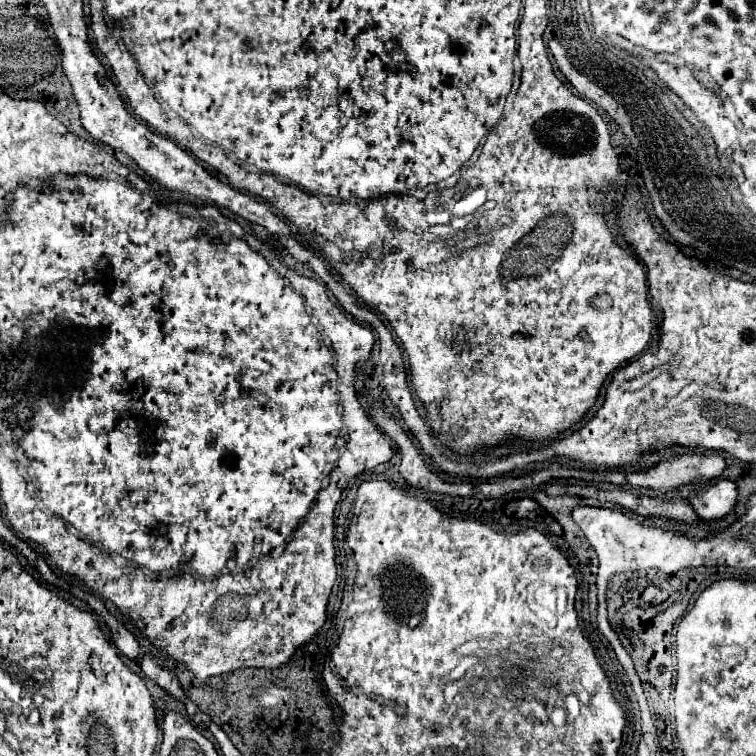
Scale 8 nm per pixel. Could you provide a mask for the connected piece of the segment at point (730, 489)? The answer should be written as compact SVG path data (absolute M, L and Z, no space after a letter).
M718 479L714 485L708 485L704 493L692 497L692 507L704 521L724 519L728 513L734 511L736 503L738 503L738 487L734 481L726 479Z

